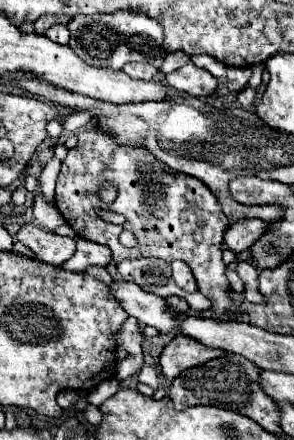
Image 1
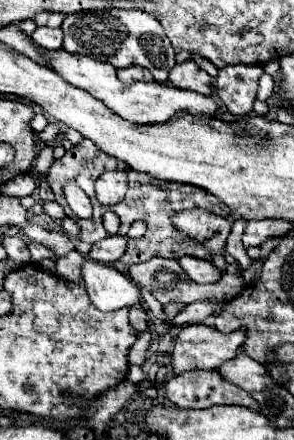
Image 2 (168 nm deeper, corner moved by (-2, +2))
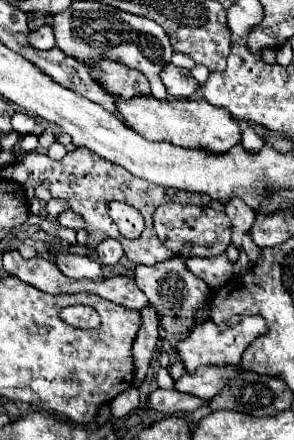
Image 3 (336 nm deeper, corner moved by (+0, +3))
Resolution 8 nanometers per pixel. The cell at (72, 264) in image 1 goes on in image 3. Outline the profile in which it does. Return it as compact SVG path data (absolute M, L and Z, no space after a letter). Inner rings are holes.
M109 237L105 241L101 241L101 245L95 247L97 251L97 257L99 257L99 263L103 265L115 265L121 257L123 257L123 247L117 239Z

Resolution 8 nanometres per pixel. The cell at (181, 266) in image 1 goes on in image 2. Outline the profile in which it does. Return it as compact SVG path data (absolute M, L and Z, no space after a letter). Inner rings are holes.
M183 256L183 258L179 258L179 264L187 272L187 276L197 284L215 284L223 276L223 272L219 268L215 268L211 262L201 260L201 258Z

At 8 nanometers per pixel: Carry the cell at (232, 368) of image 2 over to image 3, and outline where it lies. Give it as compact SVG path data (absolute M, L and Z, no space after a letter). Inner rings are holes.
M237 365L201 367L201 369L197 369L195 375L183 373L181 379L175 381L175 389L183 391L183 393L197 395L197 397L209 401L211 397L221 393L221 389L225 387L225 381L229 377L237 377L237 373L241 373L241 369Z

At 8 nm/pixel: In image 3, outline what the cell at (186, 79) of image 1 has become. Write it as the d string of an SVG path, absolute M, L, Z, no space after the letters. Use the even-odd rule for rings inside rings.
M173 63L165 65L165 69L161 73L161 79L167 87L167 93L175 99L189 99L199 89L199 83L193 79L189 69L175 67Z

